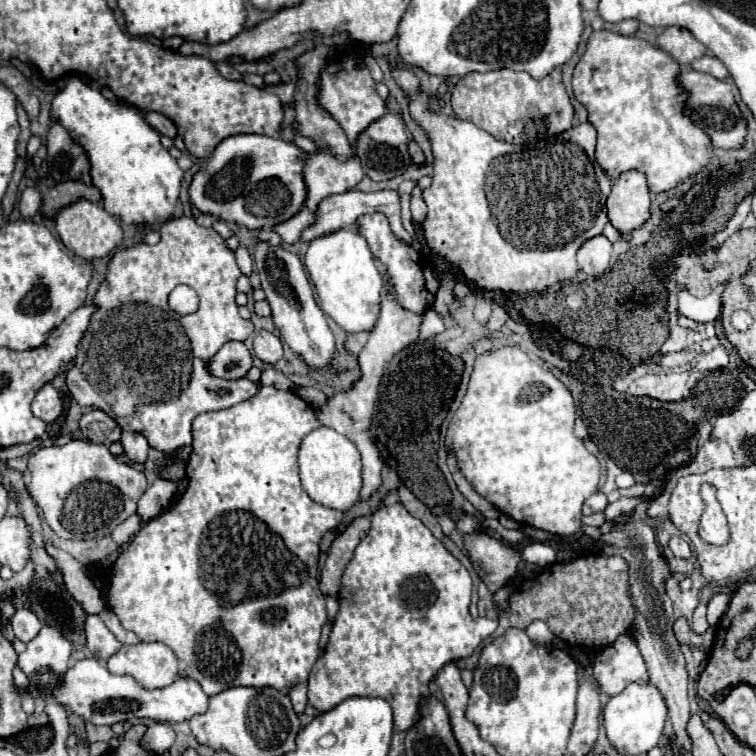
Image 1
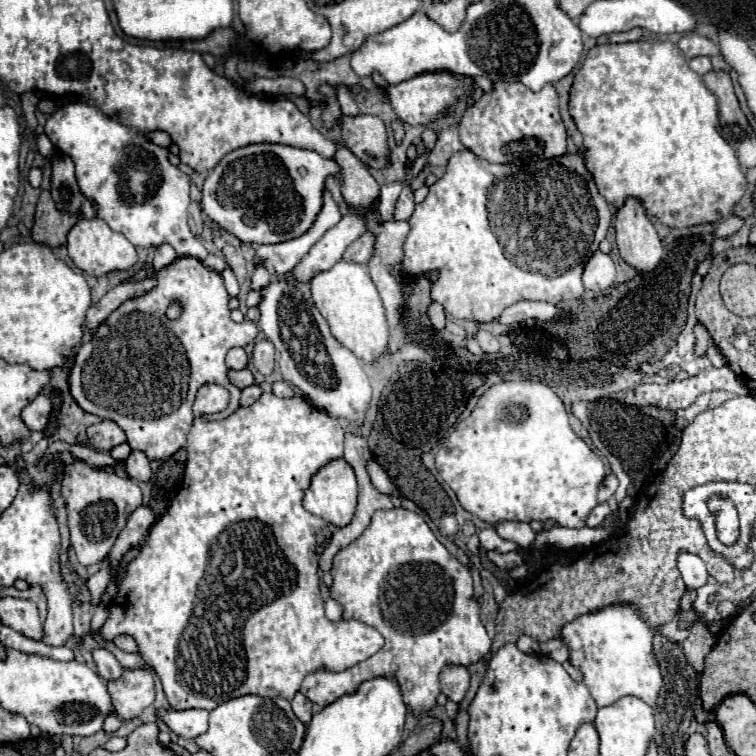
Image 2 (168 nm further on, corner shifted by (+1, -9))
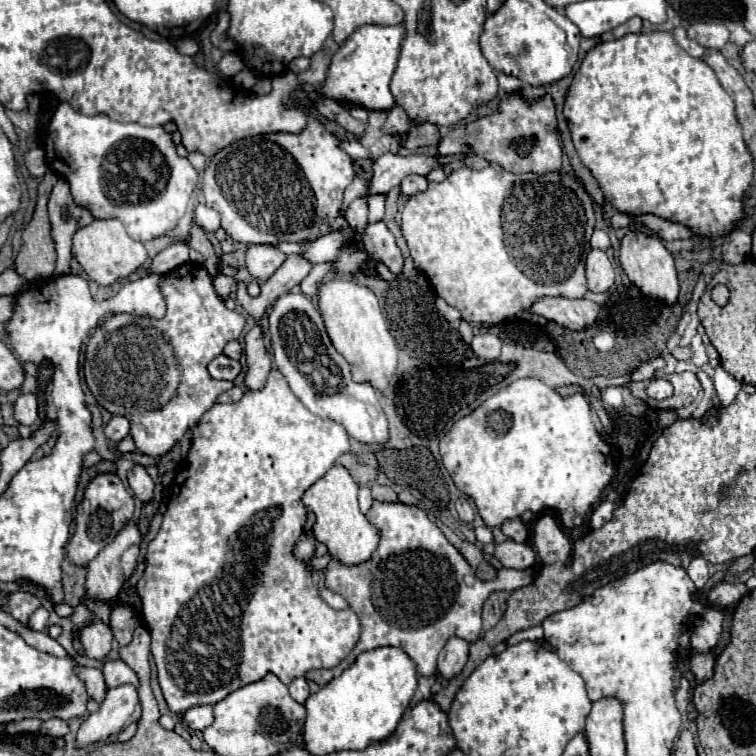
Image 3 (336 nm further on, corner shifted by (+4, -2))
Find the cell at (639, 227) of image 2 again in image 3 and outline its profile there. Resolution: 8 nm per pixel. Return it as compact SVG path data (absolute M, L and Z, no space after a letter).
M627 231L625 237L621 239L621 249L619 249L619 259L623 265L623 271L627 277L649 297L663 299L665 303L675 303L679 295L679 281L677 281L677 271L673 263L673 255L665 249L659 237L651 237L643 231Z

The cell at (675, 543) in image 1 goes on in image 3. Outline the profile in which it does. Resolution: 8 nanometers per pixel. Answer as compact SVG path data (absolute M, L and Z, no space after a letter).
M695 557L689 567L687 567L687 575L691 577L691 581L695 583L697 589L703 589L705 581L709 579L709 571L707 571L707 561L703 557Z

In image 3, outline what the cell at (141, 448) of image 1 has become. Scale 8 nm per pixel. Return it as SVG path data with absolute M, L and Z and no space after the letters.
M135 465L133 469L129 469L127 479L129 479L131 489L135 491L135 495L141 501L149 501L153 497L153 479L149 477L149 473L143 465Z

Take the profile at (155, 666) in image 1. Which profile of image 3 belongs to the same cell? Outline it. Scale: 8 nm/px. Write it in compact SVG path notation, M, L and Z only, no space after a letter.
M121 685L109 689L99 711L89 715L81 723L77 731L77 745L87 747L91 743L105 741L111 735L119 733L127 725L137 705L139 705L139 691L135 685Z

